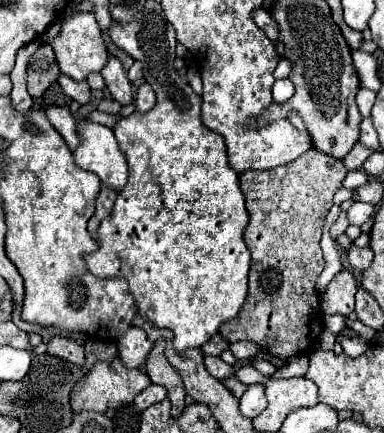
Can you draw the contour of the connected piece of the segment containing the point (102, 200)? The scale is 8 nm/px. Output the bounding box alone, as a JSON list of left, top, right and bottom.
[87,185,117,239]

